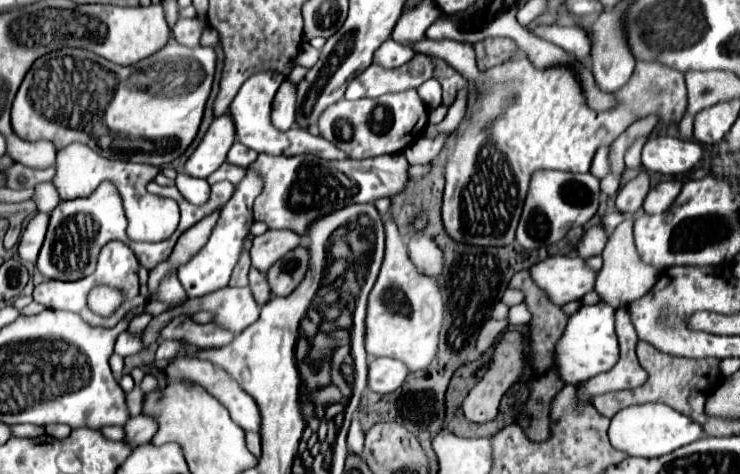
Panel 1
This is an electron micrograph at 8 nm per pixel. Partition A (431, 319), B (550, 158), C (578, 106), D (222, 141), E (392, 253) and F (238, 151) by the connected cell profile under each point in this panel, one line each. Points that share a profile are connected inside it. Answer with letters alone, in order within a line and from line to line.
A E
B C
D
F

